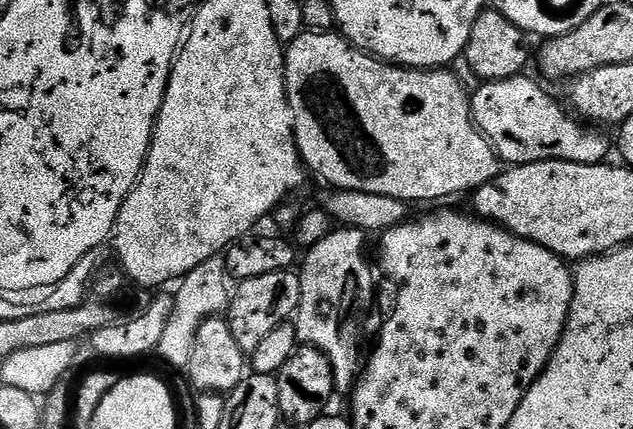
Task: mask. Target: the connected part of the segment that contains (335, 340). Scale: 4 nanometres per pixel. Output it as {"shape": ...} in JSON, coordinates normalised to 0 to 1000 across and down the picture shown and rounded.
{"shape":[[[532,531],[509,566],[479,592],[474,639],[474,704],[464,732],[468,783],[521,837],[532,909],[555,909],[572,867],[569,746],[588,711],[594,655],[575,592],[578,545],[569,534]]]}

